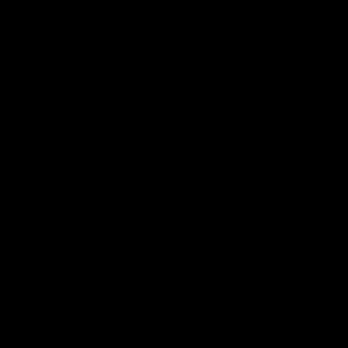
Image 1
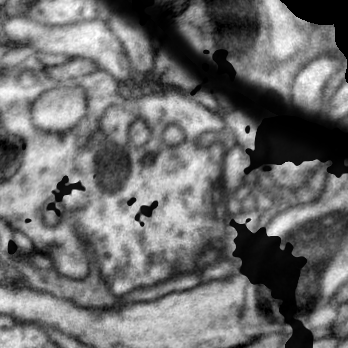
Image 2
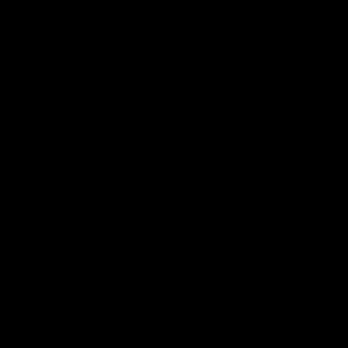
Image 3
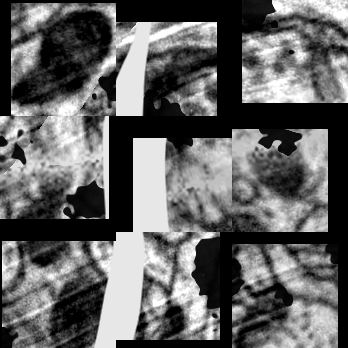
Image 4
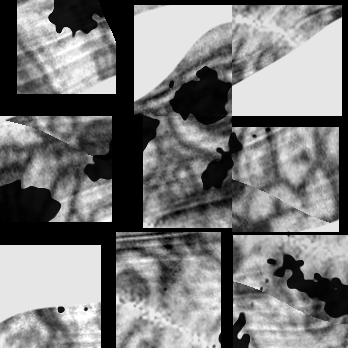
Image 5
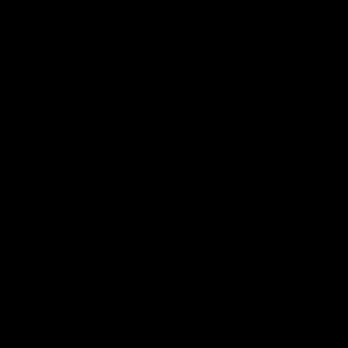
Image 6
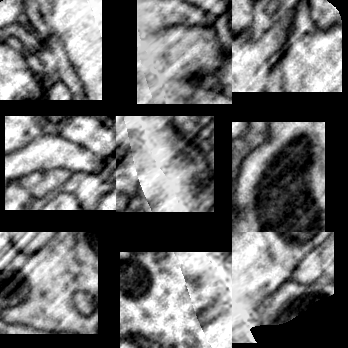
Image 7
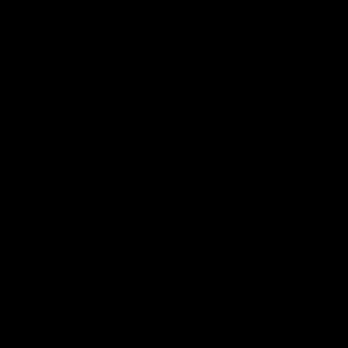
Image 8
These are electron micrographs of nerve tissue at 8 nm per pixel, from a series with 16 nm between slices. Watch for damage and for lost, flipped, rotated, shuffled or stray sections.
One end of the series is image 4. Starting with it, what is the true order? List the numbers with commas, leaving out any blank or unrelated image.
4, 5, 7, 2

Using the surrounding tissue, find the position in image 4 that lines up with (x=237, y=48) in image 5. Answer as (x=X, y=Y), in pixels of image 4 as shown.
(x=216, y=205)

